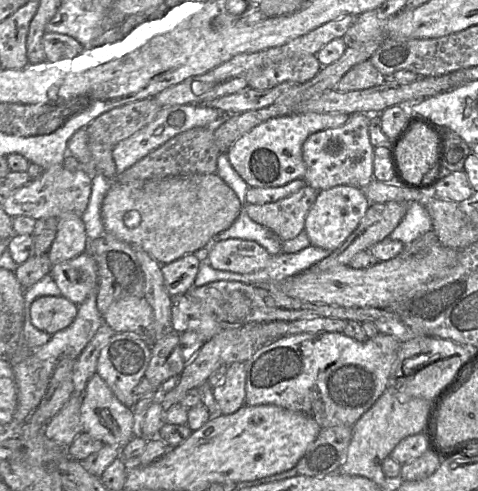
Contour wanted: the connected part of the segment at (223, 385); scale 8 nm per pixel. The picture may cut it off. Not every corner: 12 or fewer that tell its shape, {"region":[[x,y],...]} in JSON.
{"region":[[245,365],[228,366],[212,388],[221,414],[245,405]]}

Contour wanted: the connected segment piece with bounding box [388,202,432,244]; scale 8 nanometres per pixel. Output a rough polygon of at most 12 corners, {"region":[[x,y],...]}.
{"region":[[407,203],[388,237],[409,244],[432,230],[423,204]]}

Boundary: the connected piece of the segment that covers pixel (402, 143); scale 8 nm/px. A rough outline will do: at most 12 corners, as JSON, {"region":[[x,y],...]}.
{"region":[[415,121],[396,145],[403,176],[418,182],[436,135]]}

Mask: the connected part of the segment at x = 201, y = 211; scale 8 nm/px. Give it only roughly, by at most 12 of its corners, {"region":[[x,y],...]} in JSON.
{"region":[[217,174],[113,179],[104,232],[161,265],[209,247],[238,197]]}

